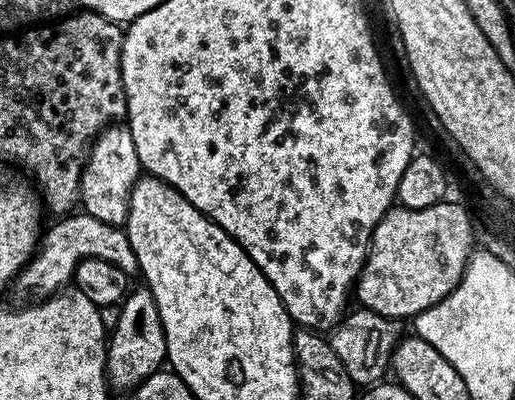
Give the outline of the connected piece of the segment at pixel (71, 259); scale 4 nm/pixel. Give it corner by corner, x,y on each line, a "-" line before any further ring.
66,214
54,225
45,229
41,237
38,251
34,257
22,267
16,277
16,289
26,302
41,302
61,292
74,279
74,271
81,260
100,258
104,262
112,262
120,270
128,274
138,272
136,254
128,242
125,231
119,225
100,222
100,218
92,218
85,214

